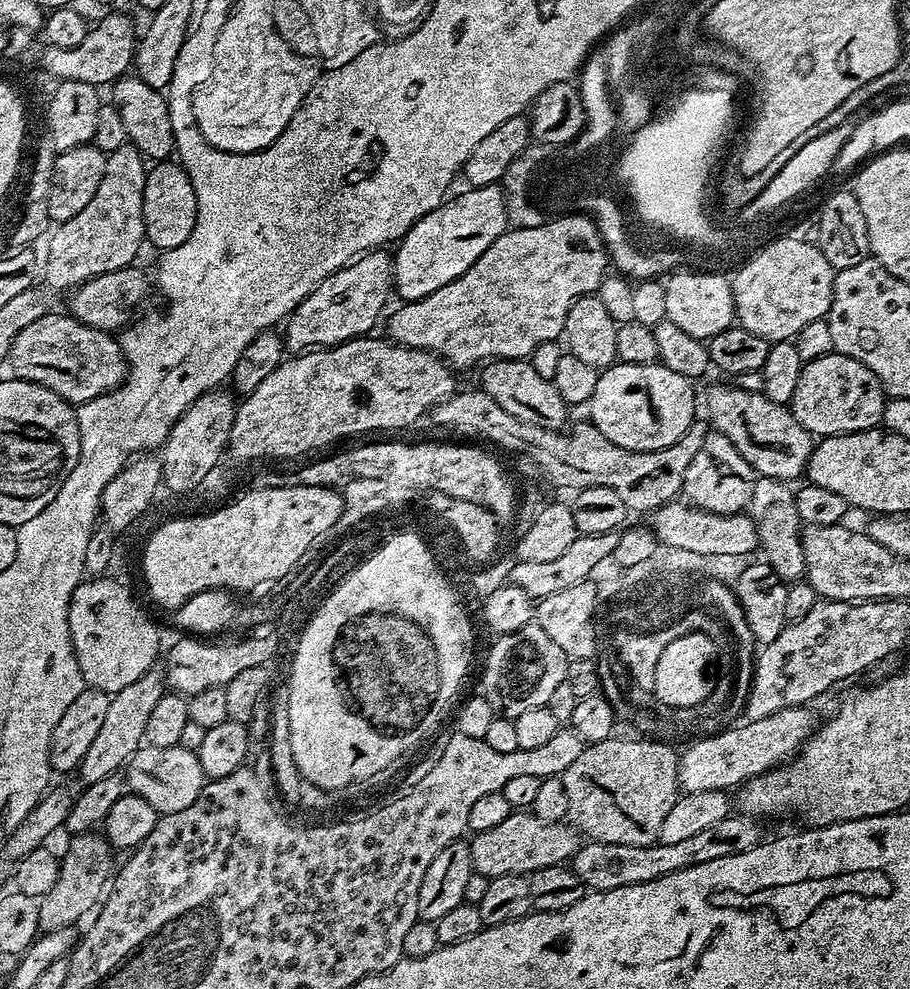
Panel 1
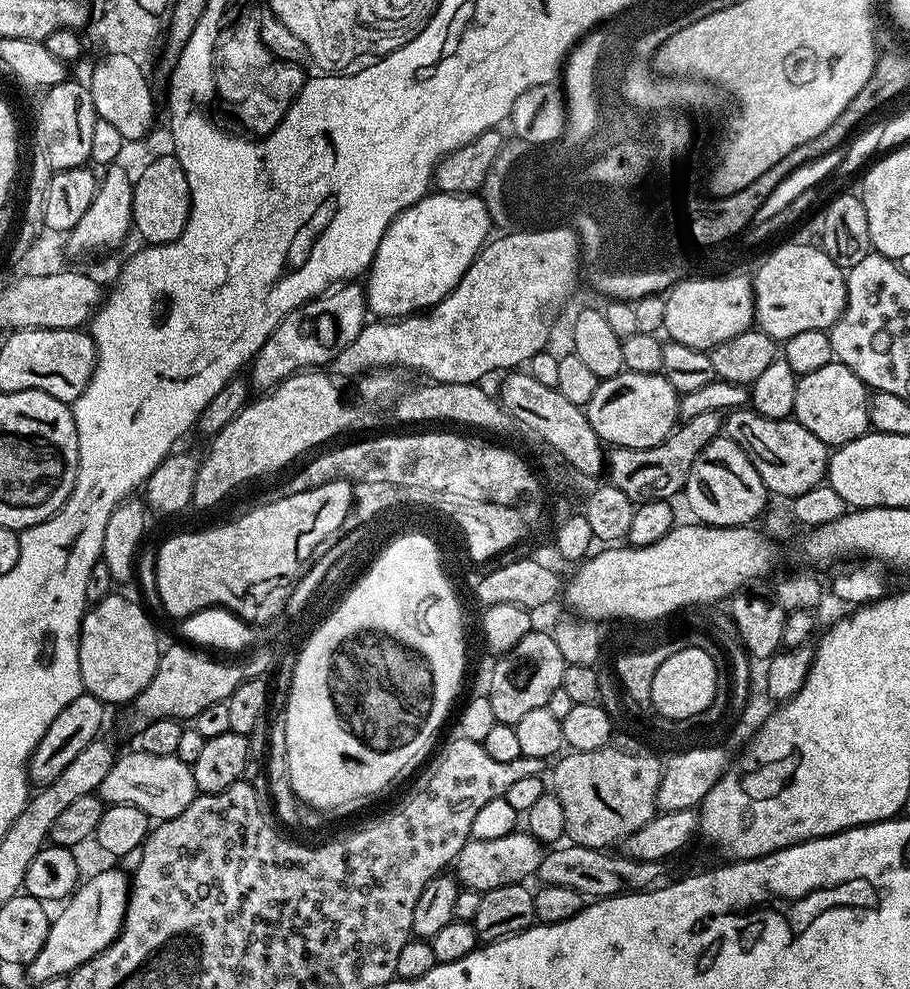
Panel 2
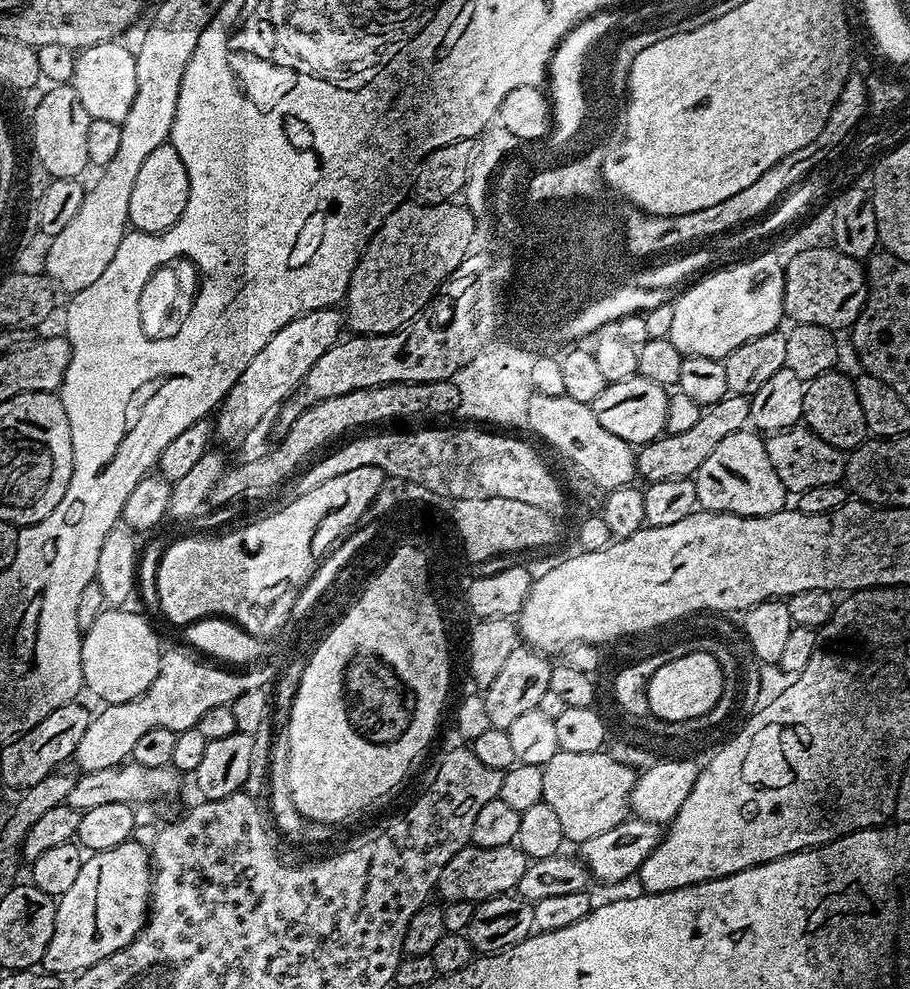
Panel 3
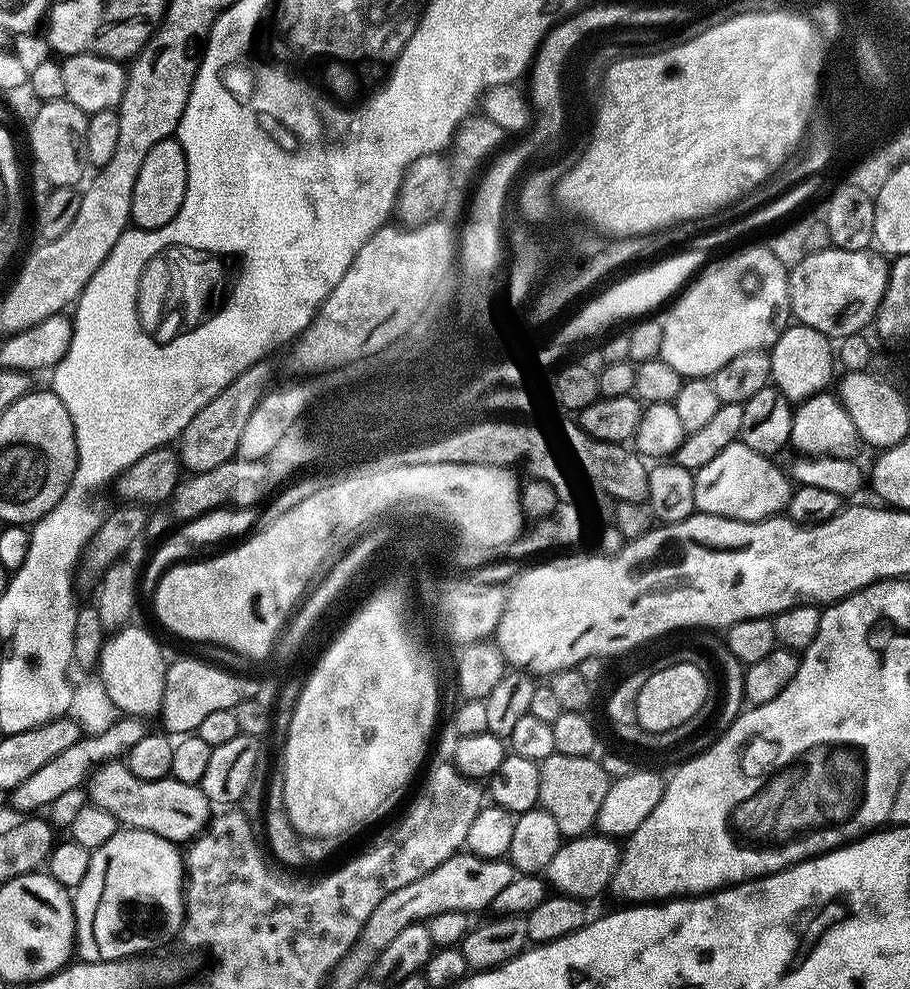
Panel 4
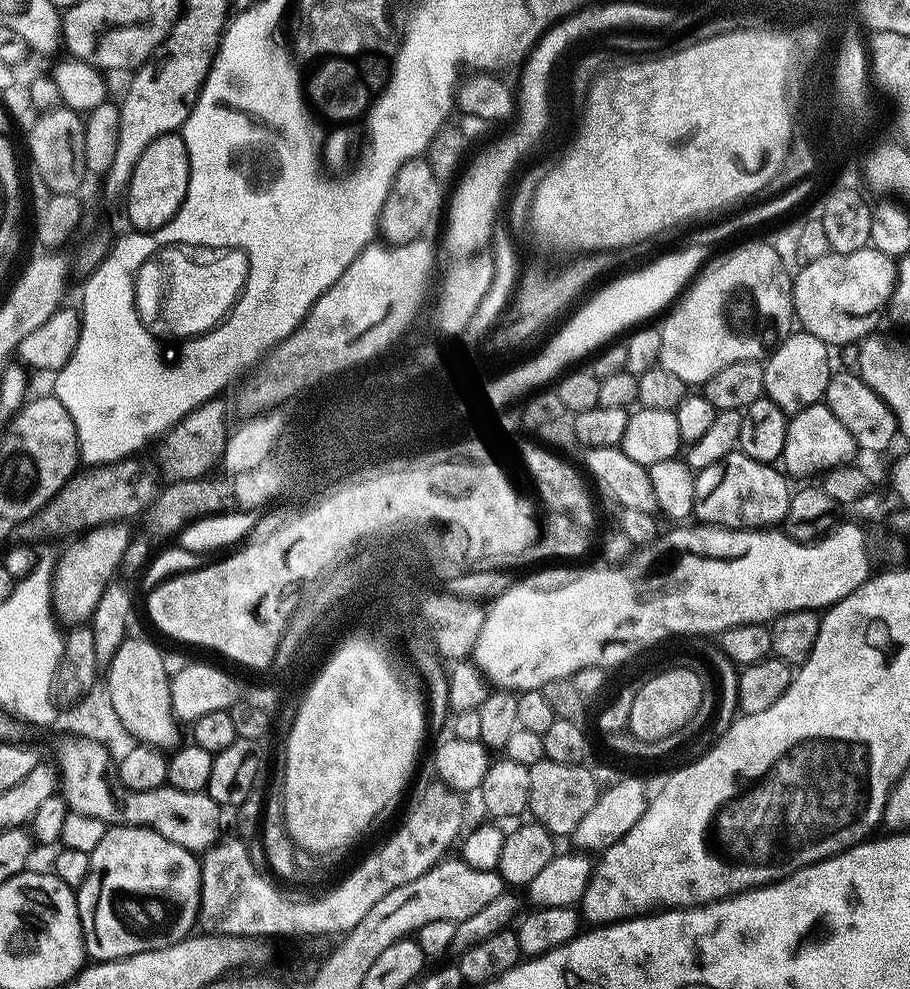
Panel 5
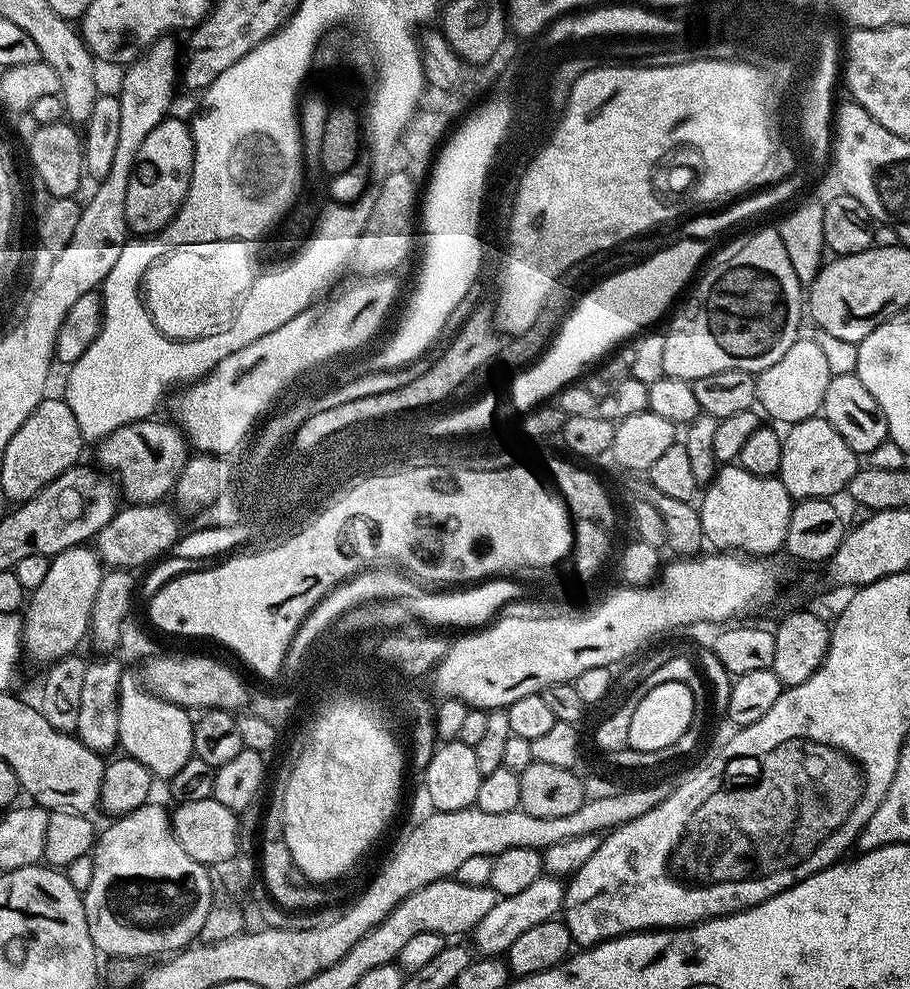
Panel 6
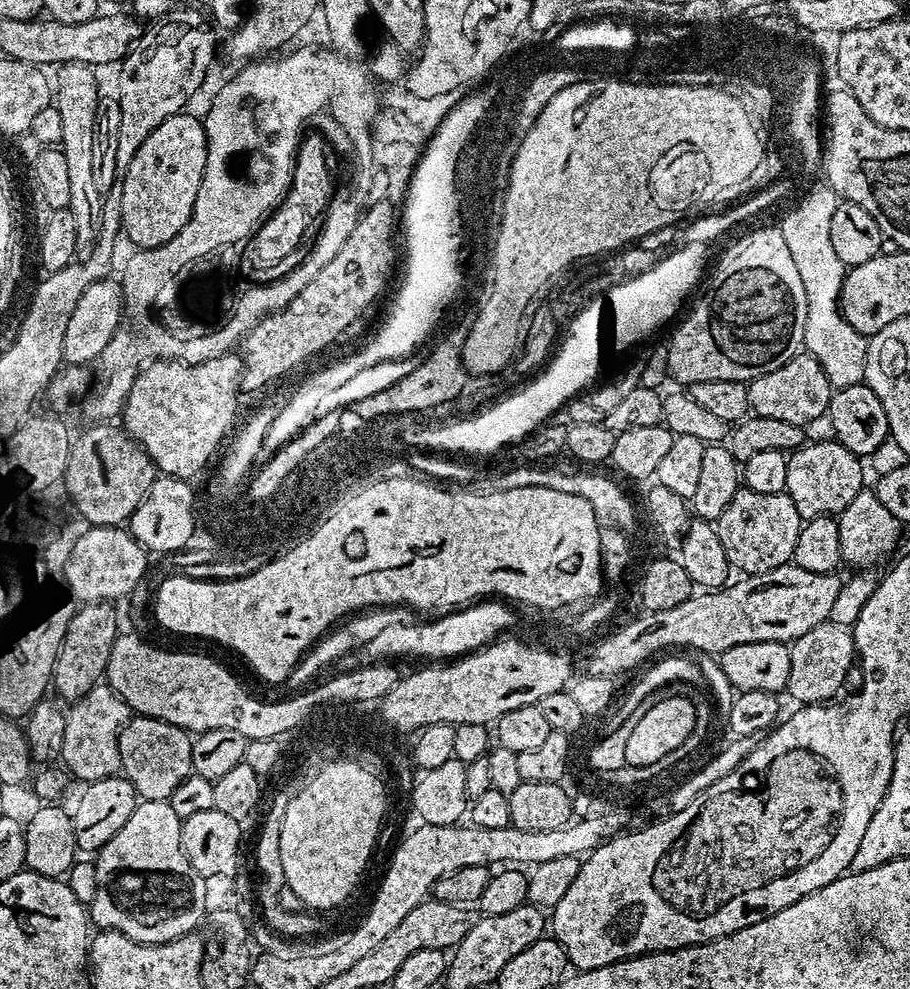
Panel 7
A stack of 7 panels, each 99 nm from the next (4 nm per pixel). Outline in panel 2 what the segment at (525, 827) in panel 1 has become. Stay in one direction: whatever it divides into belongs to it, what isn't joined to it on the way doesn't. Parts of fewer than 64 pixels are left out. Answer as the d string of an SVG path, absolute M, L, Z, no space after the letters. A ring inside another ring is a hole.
M527 830L511 832L506 834L506 838L470 839L456 856L454 875L464 888L472 888L483 894L498 886L527 881L527 876L535 877L545 853L540 841L535 840Z

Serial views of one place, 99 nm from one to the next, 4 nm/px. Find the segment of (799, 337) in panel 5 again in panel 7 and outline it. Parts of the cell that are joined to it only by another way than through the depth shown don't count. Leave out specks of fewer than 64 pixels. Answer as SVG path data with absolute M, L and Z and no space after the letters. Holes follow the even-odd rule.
M807 354L790 356L747 381L746 404L757 416L778 418L778 422L804 426L807 425L807 420L816 420L819 416L821 419L827 413L828 400L834 388L828 383L822 366L813 356Z

